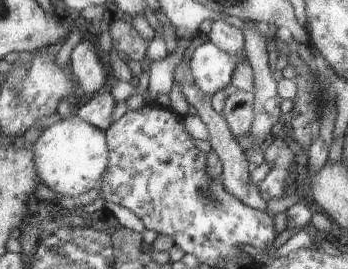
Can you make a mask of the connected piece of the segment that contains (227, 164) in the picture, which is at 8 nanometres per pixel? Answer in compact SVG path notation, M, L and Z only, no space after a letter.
M179 60L179 62L180 64L175 67L174 77L177 79L179 87L183 89L186 100L195 107L197 115L199 115L203 123L207 125L210 147L218 153L219 159L222 160L222 172L220 175L221 185L227 187L227 191L233 193L233 197L237 197L239 201L247 203L249 207L255 207L256 210L269 213L269 210L267 209L267 200L261 197L258 183L254 183L250 179L252 170L249 167L249 163L247 163L247 157L245 157L244 150L241 149L241 145L235 137L233 137L233 133L229 131L229 126L227 125L225 118L221 113L213 110L213 107L211 107L211 97L205 95L205 93L201 91L201 88L197 87L195 77L193 77L193 73L191 73L191 68L189 67L189 62L185 63L185 61L182 60Z

